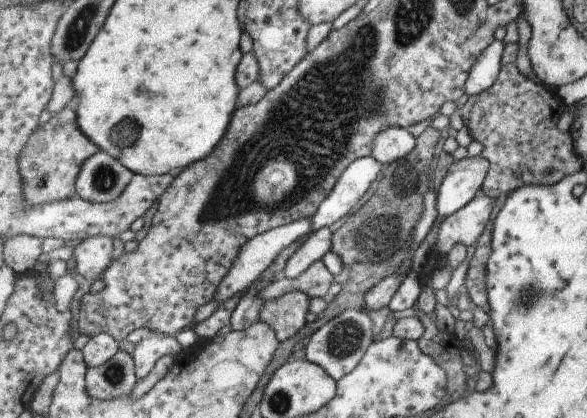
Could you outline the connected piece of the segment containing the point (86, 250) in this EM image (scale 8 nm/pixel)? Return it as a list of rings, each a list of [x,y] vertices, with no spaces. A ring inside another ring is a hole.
[[[96,235],[73,249],[75,271],[86,279],[99,279],[114,263],[114,237]]]

